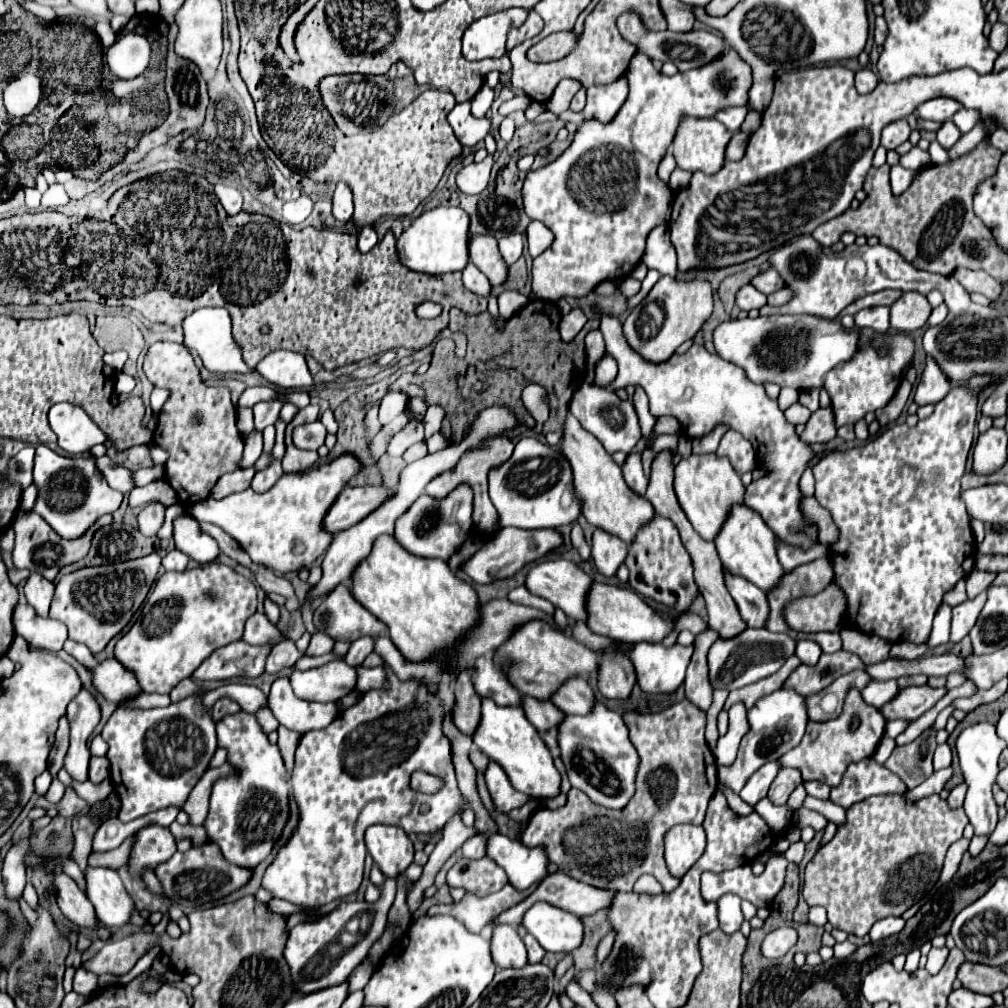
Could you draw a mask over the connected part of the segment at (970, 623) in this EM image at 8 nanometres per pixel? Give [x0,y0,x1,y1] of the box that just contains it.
[950,593,986,643]

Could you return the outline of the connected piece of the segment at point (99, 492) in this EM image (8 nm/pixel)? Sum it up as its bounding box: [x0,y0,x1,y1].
[34,445,122,539]

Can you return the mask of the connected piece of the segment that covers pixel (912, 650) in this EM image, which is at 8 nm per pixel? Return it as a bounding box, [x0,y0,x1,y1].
[890,641,928,659]

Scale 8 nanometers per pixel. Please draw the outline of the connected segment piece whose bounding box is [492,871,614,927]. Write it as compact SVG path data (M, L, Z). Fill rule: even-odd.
M558 871L558 873L550 875L550 877L546 877L546 879L540 883L540 887L538 887L532 895L528 895L522 903L518 903L518 905L510 907L508 911L504 911L504 913L492 923L492 927L494 927L494 925L500 925L500 923L508 923L508 925L518 927L520 921L522 921L522 915L526 913L526 909L530 909L530 905L534 905L536 901L546 901L546 903L550 903L550 905L556 905L556 907L568 911L568 913L574 913L576 917L584 917L584 915L592 915L592 913L596 913L596 911L600 911L600 909L606 909L606 907L610 905L610 897L614 897L614 893L610 893L610 891L606 891L606 889L594 889L592 885L586 885L586 883L582 883L582 881L574 881L572 877L566 877L566 873L560 873L560 871Z

